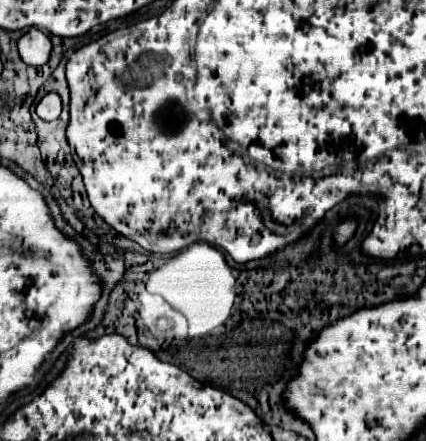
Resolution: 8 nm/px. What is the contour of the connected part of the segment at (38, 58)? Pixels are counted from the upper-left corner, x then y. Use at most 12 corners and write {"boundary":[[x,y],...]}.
{"boundary":[[29,28],[19,40],[19,54],[29,66],[49,62],[51,40]]}

